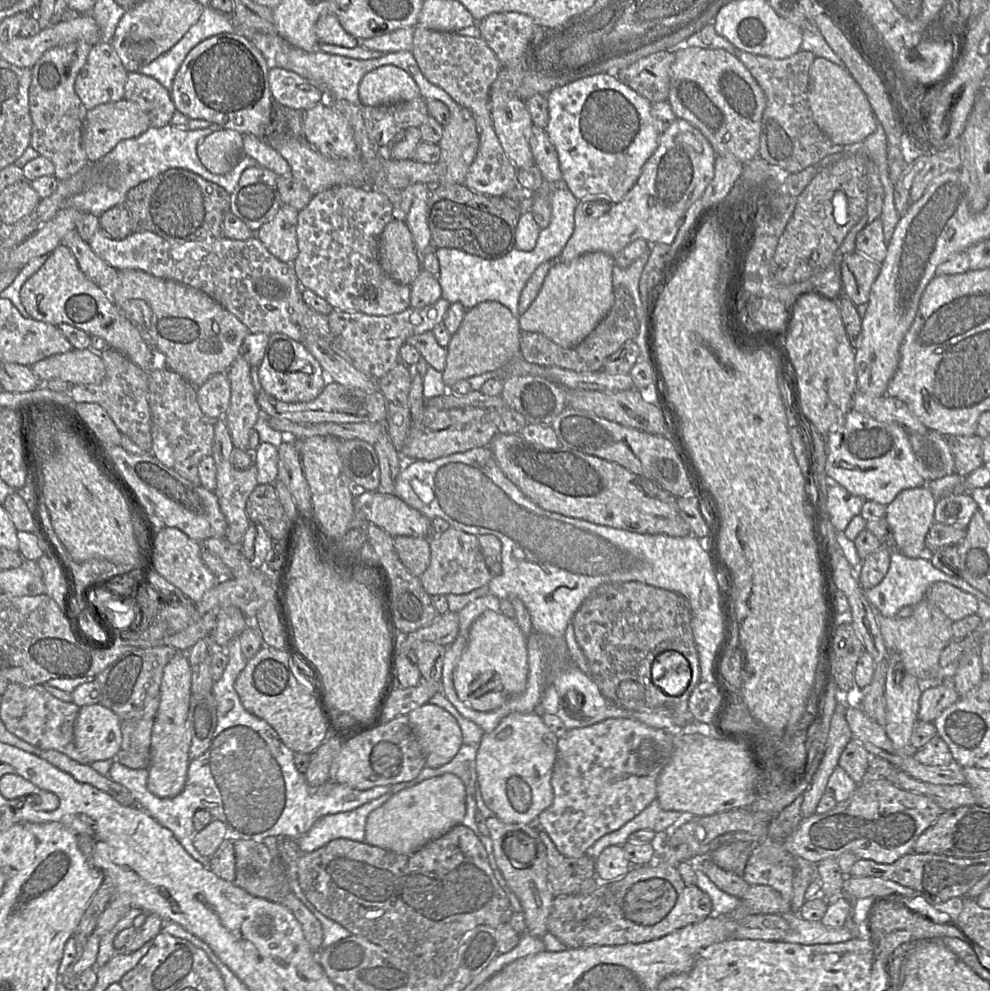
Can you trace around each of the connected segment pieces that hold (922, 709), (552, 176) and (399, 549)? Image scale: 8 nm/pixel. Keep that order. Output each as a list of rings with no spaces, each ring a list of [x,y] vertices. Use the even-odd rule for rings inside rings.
[[[952,680],[925,686],[920,697],[918,720],[933,722],[944,709],[958,699],[959,695]]]
[[[533,125],[529,145],[534,163],[541,171],[544,181],[551,185],[563,182],[557,151],[545,129]]]
[[[395,536],[394,548],[404,566],[414,576],[420,577],[431,560],[429,538]]]

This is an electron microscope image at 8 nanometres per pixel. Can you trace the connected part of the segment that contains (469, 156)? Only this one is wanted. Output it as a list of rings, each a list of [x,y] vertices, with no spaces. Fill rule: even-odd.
[[[462,108],[461,112],[450,115],[438,145],[441,150],[438,162],[442,165],[442,180],[439,183],[464,185],[479,147],[476,122],[467,109]]]

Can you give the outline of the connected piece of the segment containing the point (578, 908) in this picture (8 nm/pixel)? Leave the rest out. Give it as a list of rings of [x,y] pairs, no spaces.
[[[649,863],[632,866],[623,877],[603,882],[587,895],[555,897],[547,920],[547,932],[554,935],[568,949],[643,943],[661,938],[687,925],[701,922],[710,915],[712,915],[712,902],[709,895],[696,885],[686,884],[676,865]]]

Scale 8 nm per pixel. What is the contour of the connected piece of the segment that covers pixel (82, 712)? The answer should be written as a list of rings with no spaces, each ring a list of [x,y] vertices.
[[[100,704],[80,707],[74,724],[74,743],[89,764],[114,760],[121,742],[119,718],[113,711]]]

